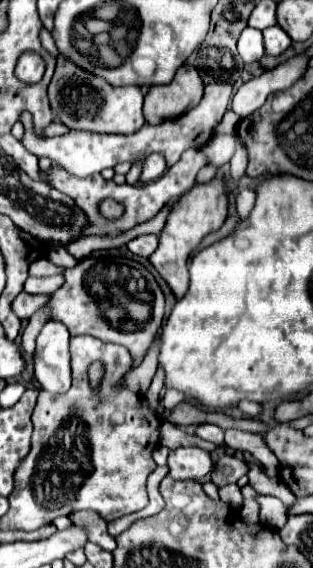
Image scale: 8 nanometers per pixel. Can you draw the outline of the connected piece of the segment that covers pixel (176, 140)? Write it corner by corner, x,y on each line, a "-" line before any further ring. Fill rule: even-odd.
209,83
205,87
205,95
201,103
187,113
167,119
159,125
149,125
145,123
137,133
131,135
101,135
101,133
89,133
89,131
69,131
67,135
61,137
51,137
47,141
37,139
33,133
33,123
31,115
23,113
19,119
25,125
25,137
23,145
27,151
37,155
39,159
51,159
55,165
63,167
67,173
77,175
77,177
91,177
95,173
101,173
107,167
115,167
117,163
129,161
133,163
139,155
149,155
149,153
161,153
167,159
167,165
173,165
179,161
181,153
189,147
203,147
213,133
213,127
221,121
223,113
227,111
227,105
231,103
231,85
229,83
-
201,135
201,141
199,141

